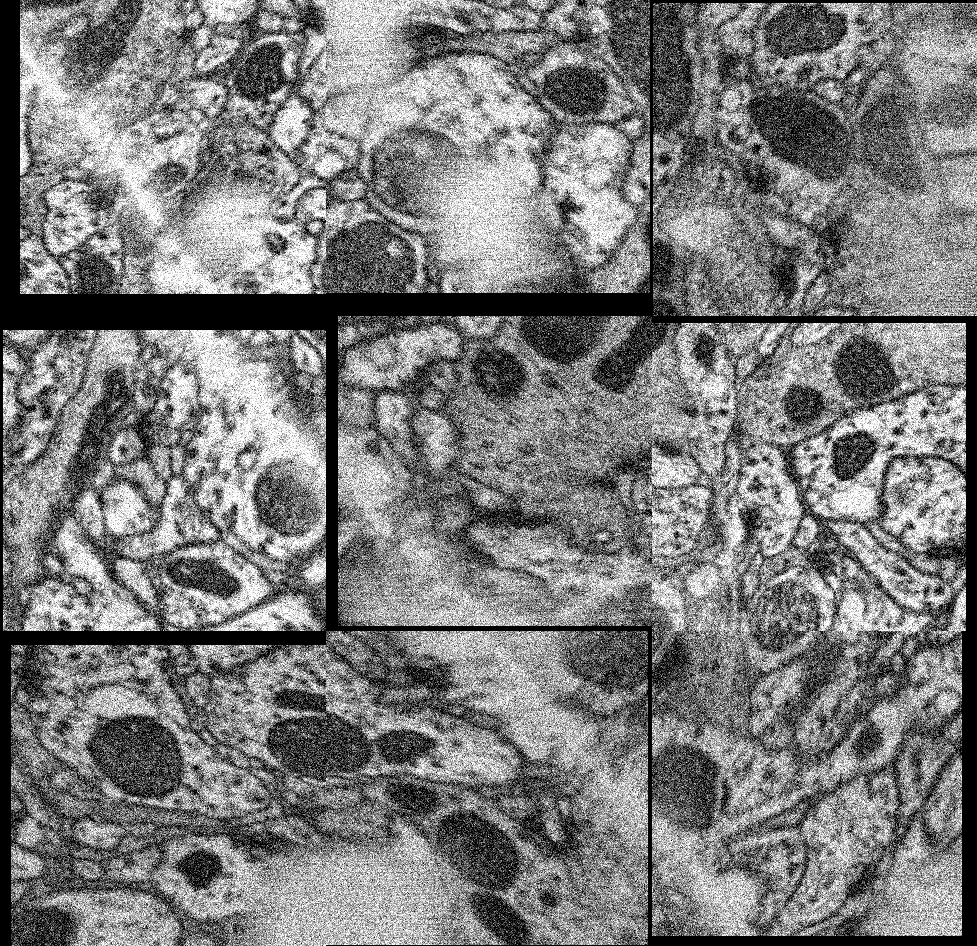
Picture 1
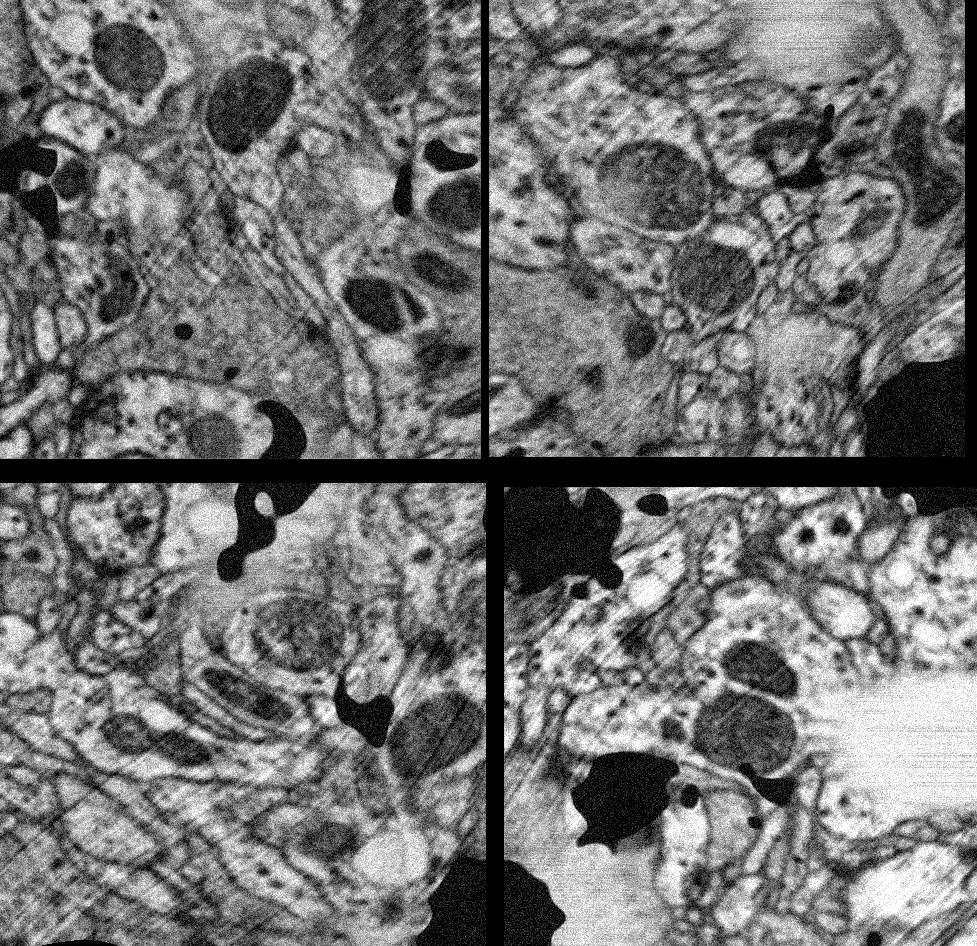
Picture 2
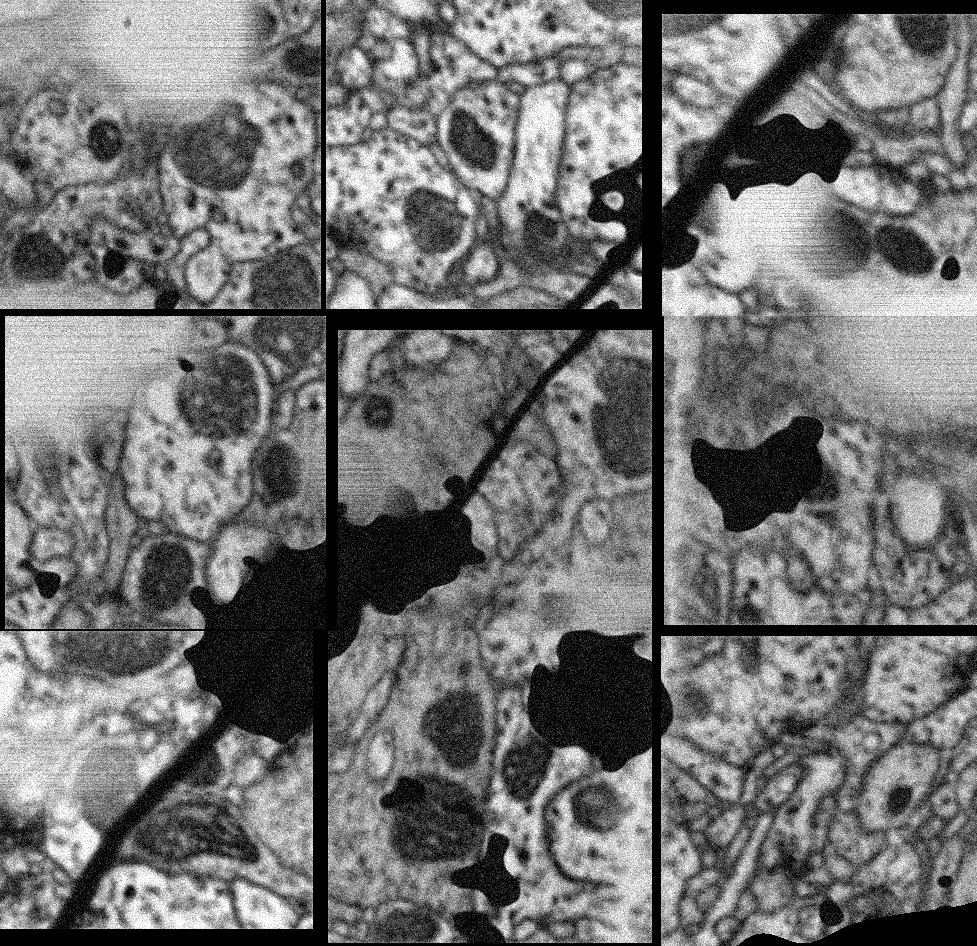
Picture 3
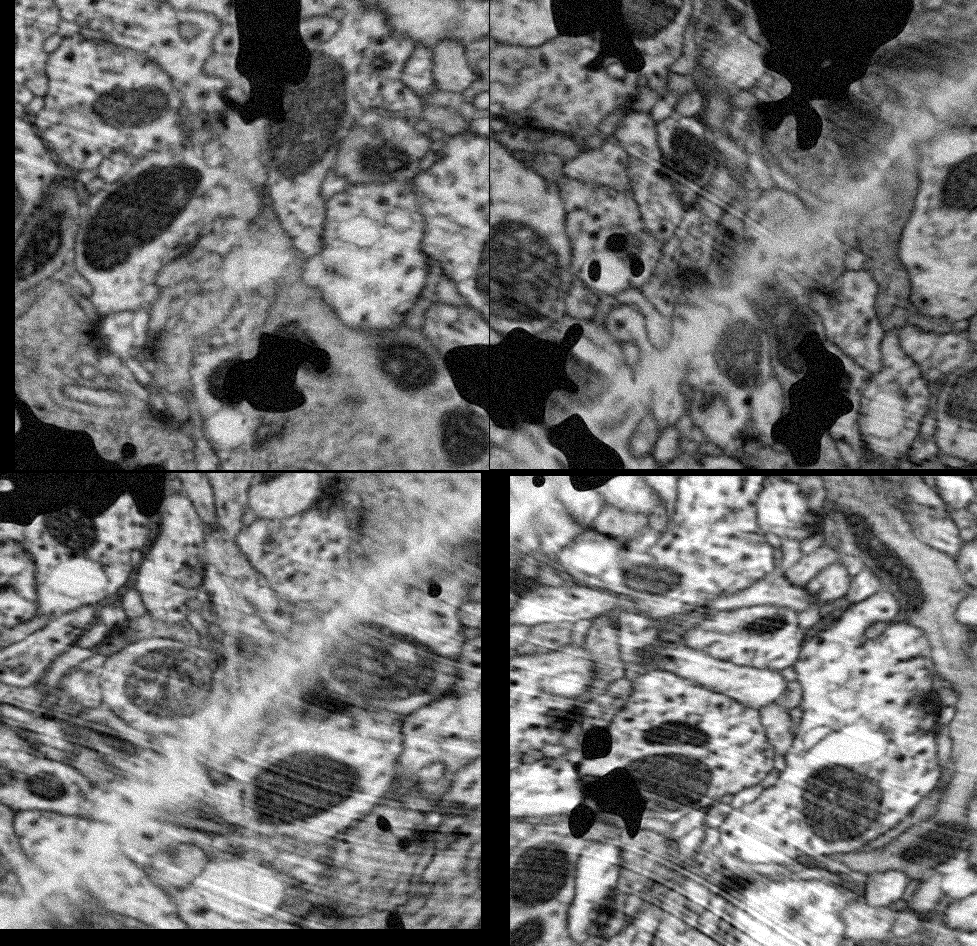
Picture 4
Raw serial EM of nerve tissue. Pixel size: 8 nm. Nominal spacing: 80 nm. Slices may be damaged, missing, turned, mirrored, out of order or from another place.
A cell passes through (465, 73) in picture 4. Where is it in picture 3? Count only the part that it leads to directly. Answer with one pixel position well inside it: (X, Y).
(49, 542)

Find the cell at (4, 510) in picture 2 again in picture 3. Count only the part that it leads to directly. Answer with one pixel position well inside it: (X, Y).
(619, 827)

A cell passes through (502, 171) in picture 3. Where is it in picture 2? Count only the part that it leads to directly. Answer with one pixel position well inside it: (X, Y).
(829, 536)

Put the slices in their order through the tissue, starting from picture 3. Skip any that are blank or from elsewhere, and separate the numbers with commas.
3, 1, 4, 2

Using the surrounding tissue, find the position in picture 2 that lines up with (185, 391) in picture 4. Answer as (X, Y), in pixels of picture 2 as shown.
(330, 303)

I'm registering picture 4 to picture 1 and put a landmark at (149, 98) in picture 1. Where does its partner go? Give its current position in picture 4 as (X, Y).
(792, 170)

